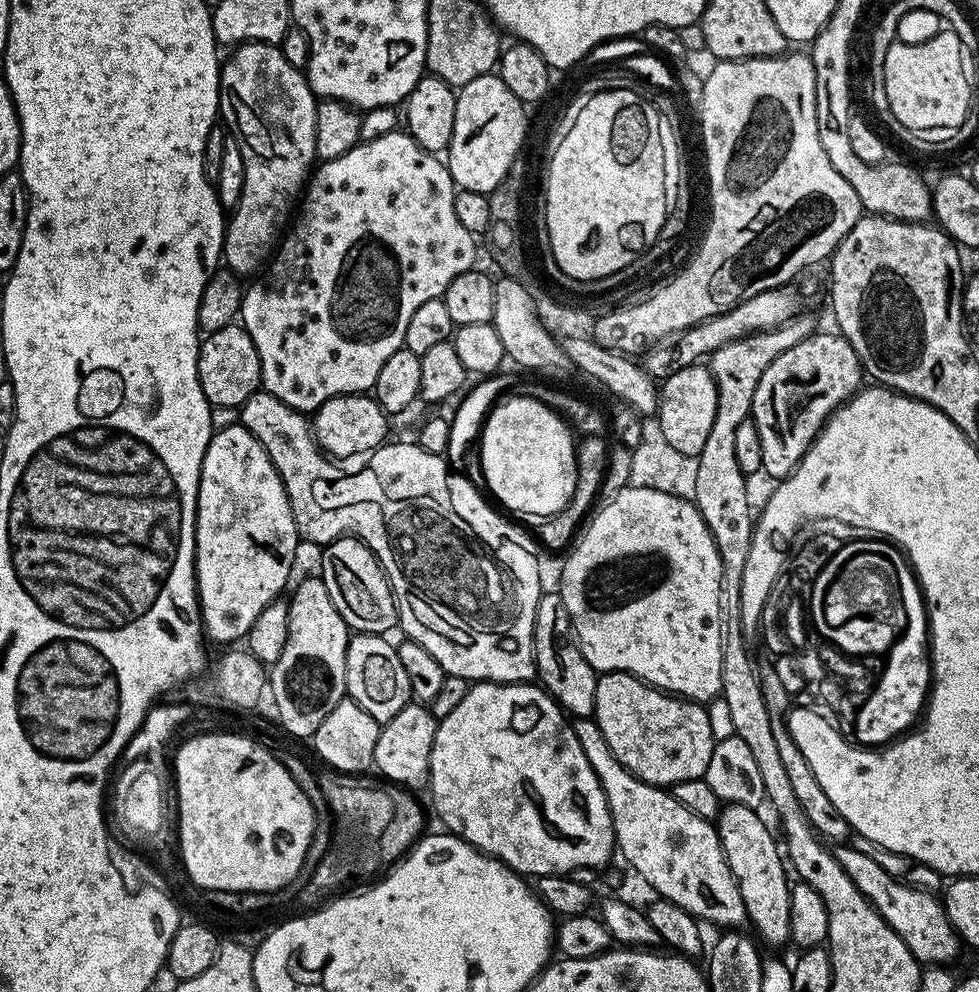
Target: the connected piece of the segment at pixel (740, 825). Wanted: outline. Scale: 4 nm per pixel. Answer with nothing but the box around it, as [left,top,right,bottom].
[714,803,792,945]

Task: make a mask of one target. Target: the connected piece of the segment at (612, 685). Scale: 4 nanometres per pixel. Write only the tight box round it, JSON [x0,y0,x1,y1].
[594,672,714,786]

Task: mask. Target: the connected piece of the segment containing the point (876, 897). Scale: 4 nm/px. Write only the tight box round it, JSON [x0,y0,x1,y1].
[834,846,962,966]

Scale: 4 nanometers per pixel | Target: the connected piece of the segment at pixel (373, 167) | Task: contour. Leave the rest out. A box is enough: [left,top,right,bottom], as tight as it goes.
[239,130,477,414]

